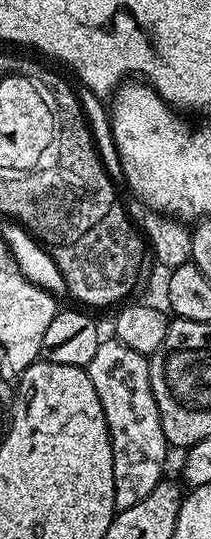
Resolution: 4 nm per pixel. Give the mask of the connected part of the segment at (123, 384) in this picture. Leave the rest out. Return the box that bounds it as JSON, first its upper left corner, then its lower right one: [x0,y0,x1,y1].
[85,337,169,511]

